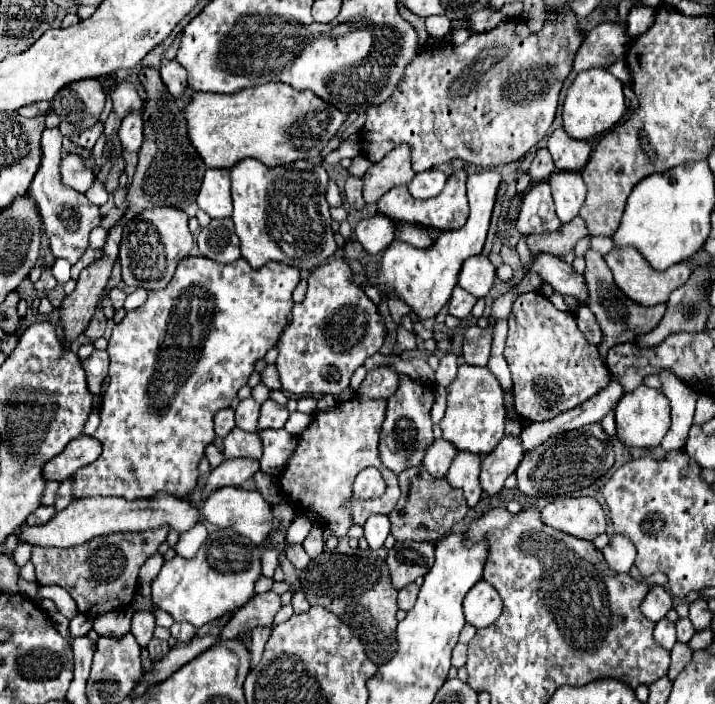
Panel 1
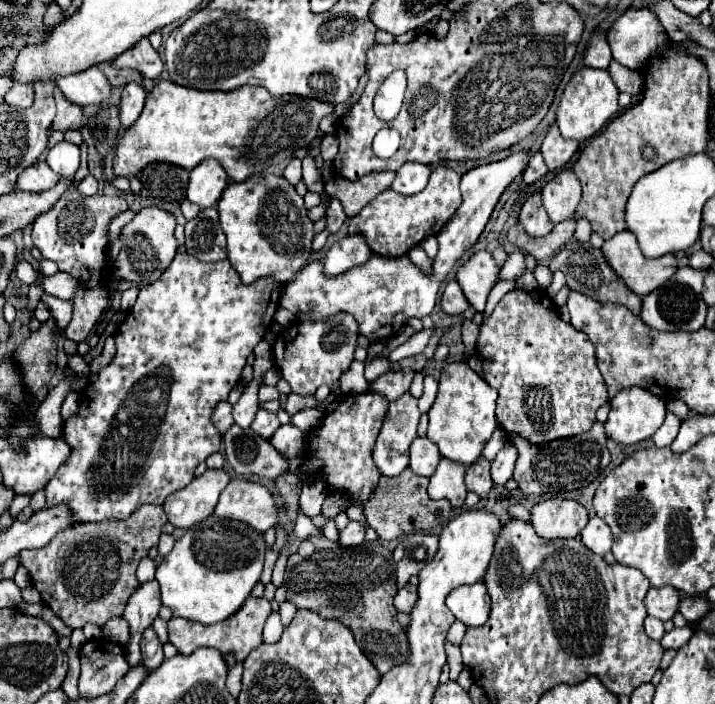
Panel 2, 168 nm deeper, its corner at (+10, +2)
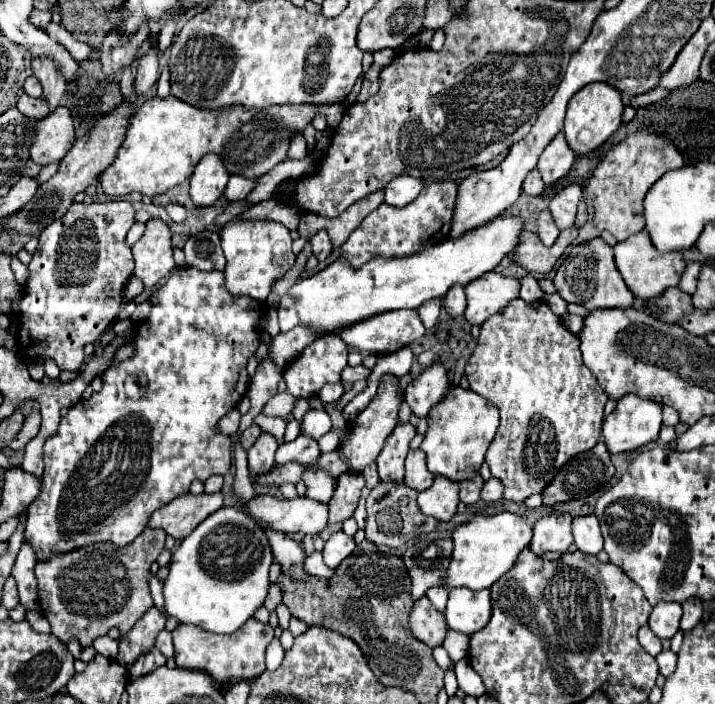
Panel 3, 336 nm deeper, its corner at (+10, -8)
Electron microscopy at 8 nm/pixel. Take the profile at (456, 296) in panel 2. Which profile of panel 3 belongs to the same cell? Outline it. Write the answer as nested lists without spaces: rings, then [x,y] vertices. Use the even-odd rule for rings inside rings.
[[[456,284],[456,286],[452,286],[448,292],[446,292],[446,296],[444,296],[444,308],[446,308],[446,312],[452,316],[452,318],[456,318],[456,316],[462,316],[464,314],[464,310],[466,310],[466,296],[464,296],[464,286],[460,286],[460,284]]]

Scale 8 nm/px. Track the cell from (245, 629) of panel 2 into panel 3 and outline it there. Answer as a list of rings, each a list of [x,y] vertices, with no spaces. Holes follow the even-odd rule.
[[[250,618],[240,630],[236,630],[236,634],[220,636],[220,634],[198,630],[196,626],[180,624],[172,632],[172,638],[174,638],[174,648],[176,648],[174,660],[178,668],[206,672],[214,678],[214,682],[224,684],[232,680],[256,678],[256,674],[262,674],[266,670],[264,654],[266,654],[266,646],[274,638],[274,628],[270,624],[258,622],[256,618]]]

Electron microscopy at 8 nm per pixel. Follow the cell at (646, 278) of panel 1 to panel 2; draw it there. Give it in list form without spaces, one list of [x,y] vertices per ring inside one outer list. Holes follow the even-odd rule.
[[[628,230],[618,232],[614,238],[606,240],[604,246],[602,246],[602,254],[604,254],[606,262],[610,264],[610,268],[612,268],[612,270],[624,280],[624,284],[626,284],[632,292],[636,292],[638,296],[646,296],[646,294],[650,294],[652,290],[660,288],[660,286],[676,272],[676,258],[674,258],[674,254],[666,254],[666,256],[658,258],[658,260],[648,260],[648,258],[644,258],[644,254],[642,254],[640,248],[638,248],[636,236],[634,236],[632,232],[628,232]]]

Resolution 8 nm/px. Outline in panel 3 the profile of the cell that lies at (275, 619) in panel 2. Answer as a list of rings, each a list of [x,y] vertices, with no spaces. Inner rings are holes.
[[[274,638],[266,650],[266,668],[276,670],[282,664],[282,658],[284,658],[284,650],[280,646],[280,640]]]

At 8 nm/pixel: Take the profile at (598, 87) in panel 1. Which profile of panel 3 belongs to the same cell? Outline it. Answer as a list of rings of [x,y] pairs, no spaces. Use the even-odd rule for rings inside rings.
[[[588,84],[584,86],[576,96],[570,98],[566,122],[564,122],[564,134],[570,144],[570,148],[576,154],[588,154],[596,150],[600,144],[604,144],[622,124],[622,94],[608,86],[608,84]]]

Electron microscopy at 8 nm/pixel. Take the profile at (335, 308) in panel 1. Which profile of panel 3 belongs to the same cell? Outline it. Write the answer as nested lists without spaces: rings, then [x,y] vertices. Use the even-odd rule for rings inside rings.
[[[322,336],[316,338],[310,346],[304,348],[304,352],[286,366],[284,370],[284,380],[288,384],[288,392],[296,398],[310,398],[314,394],[318,394],[318,390],[326,384],[326,382],[340,382],[340,372],[346,368],[346,358],[348,358],[348,346],[346,342],[336,336]]]

